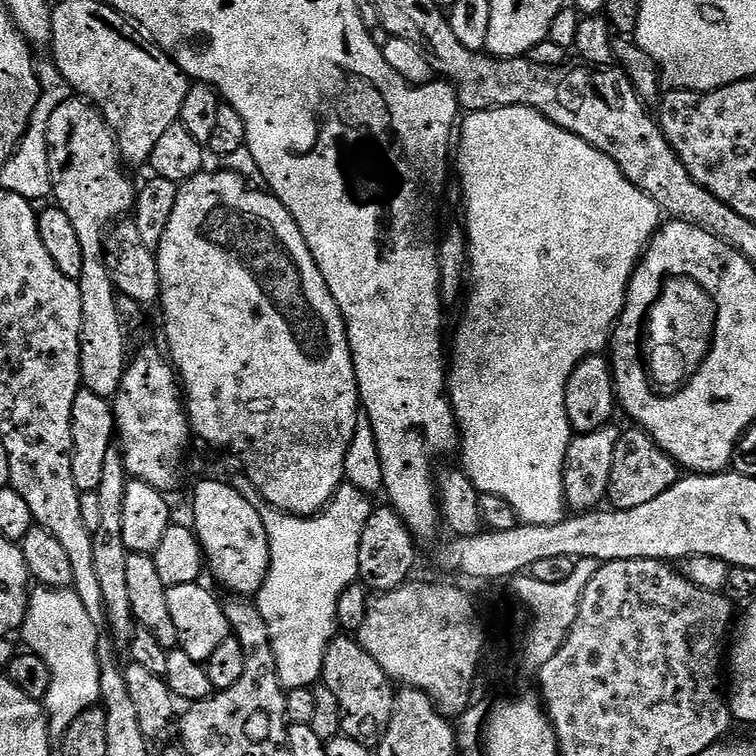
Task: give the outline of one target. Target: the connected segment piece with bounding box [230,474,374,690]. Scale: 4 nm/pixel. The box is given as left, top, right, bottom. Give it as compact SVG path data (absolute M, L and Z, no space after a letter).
M237 474L230 480L234 490L238 490L242 494L242 498L246 498L246 502L250 502L250 506L254 506L254 510L258 510L258 514L262 518L262 526L268 535L268 549L270 550L270 562L268 563L268 573L264 579L264 584L254 597L254 603L259 608L262 618L266 618L266 626L270 630L270 642L274 650L274 658L276 659L276 673L280 679L280 684L285 690L290 688L312 688L323 677L324 659L326 658L326 650L330 646L333 636L337 635L338 625L336 615L338 614L338 598L342 598L342 590L346 590L346 586L357 583L360 571L358 570L358 550L362 542L362 530L366 530L366 522L370 518L374 507L373 497L367 492L358 490L350 483L341 484L339 490L334 494L332 501L321 512L314 516L290 516L288 513L278 510L274 506L270 506L270 502L266 502L266 498L262 498L262 494L258 494L258 490L254 486L254 482L250 482L250 478L243 474Z

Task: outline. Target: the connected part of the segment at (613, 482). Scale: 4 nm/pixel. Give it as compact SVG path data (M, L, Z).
M639 426L625 427L618 438L618 446L614 446L614 466L610 470L607 503L616 510L646 506L646 502L654 502L658 494L666 494L666 490L670 490L670 486L674 486L681 476L680 465L660 449L648 432Z

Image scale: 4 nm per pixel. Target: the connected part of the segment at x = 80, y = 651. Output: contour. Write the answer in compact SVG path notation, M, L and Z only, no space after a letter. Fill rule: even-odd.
M40 586L28 597L26 618L18 636L24 639L23 647L38 654L38 658L42 658L50 670L50 690L42 701L44 715L48 718L48 733L54 738L62 738L78 714L101 703L102 682L98 658L101 629L94 626L90 613L86 606L82 606L75 590Z

